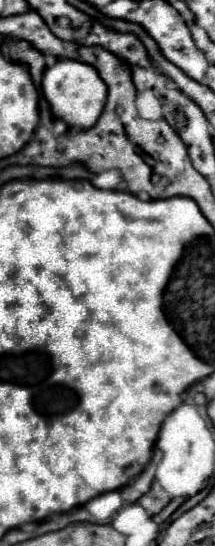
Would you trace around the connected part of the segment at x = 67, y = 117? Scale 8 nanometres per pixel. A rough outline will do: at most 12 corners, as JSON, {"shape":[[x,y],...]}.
{"shape":[[58,60],[42,92],[56,118],[90,128],[108,88],[92,64]]}

